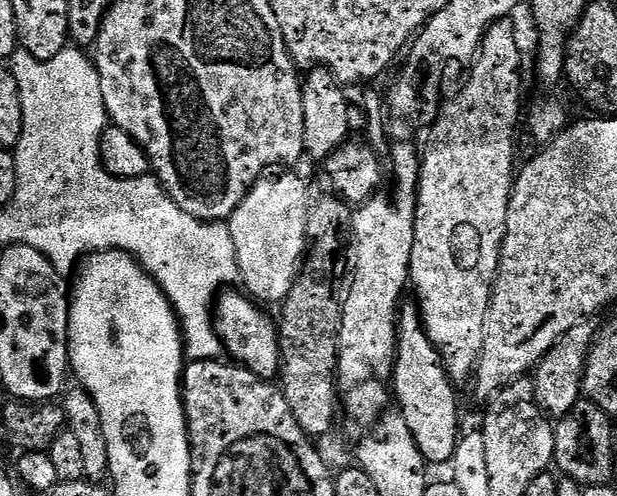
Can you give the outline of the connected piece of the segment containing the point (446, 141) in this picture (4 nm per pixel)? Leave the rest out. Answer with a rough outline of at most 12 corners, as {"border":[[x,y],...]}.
{"border":[[485,34],[432,119],[409,280],[474,377],[513,194],[521,60]]}

